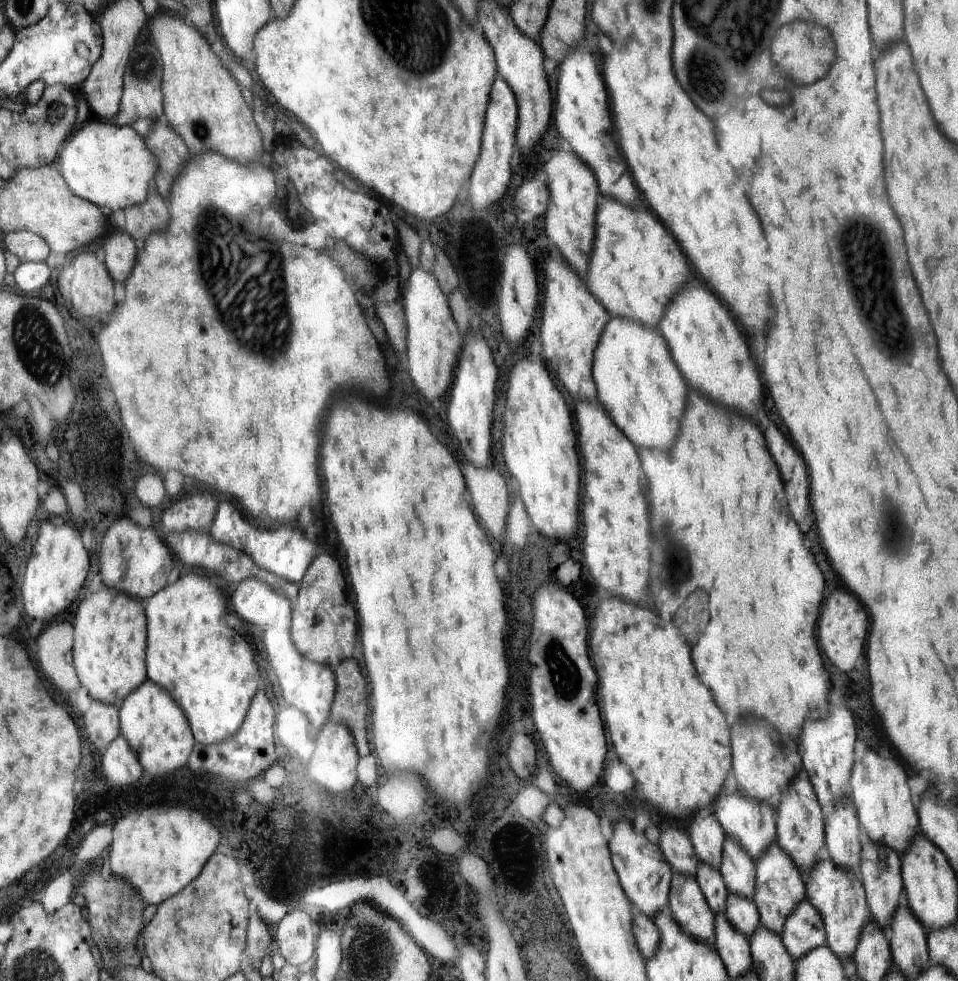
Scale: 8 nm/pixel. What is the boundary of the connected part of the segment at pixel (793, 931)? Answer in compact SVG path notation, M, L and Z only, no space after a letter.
M807 898L786 919L780 938L794 962L827 944L821 914Z

